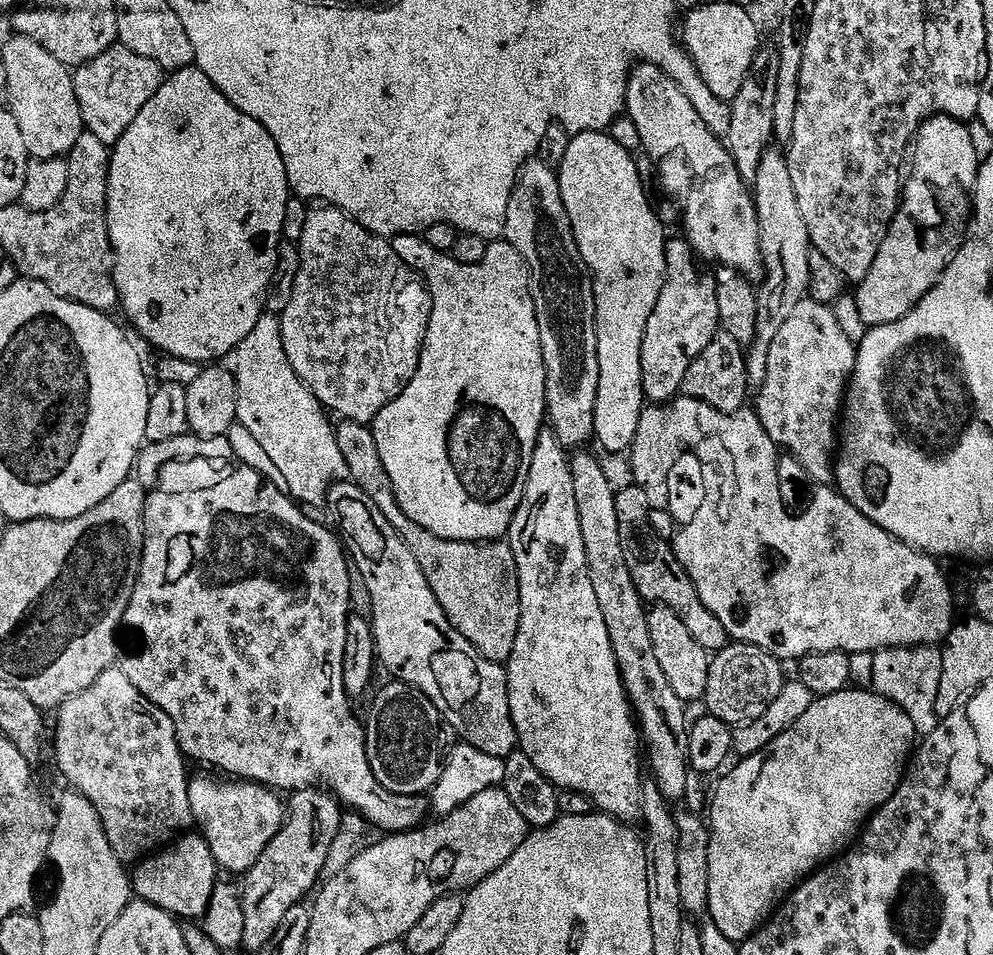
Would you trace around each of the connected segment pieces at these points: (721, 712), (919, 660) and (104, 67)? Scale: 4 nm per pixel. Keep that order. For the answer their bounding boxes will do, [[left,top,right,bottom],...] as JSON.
[[704,641,785,728],[871,646,944,738],[72,46,162,146]]

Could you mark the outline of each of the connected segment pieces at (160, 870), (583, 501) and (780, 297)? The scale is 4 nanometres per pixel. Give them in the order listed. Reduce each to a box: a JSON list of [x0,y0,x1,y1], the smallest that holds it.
[[130,834,218,922],[571,450,690,802],[747,146,813,386]]

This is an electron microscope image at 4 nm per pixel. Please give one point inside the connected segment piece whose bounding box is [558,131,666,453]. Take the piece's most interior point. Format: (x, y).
(623, 245)

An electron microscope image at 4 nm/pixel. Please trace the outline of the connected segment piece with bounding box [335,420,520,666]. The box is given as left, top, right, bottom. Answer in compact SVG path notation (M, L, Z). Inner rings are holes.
M344 420L335 425L335 432L349 467L351 483L357 484L376 503L378 510L386 514L394 530L398 530L418 566L422 566L422 574L426 574L426 582L430 582L430 590L434 590L434 598L438 598L438 606L442 606L454 630L458 630L458 634L469 640L487 660L507 665L520 625L520 583L511 543L467 544L461 540L438 538L422 530L422 526L410 522L410 518L402 514L402 506L398 506L390 474L386 474L386 466L382 466L382 454L378 454L378 442L374 442L371 427Z

